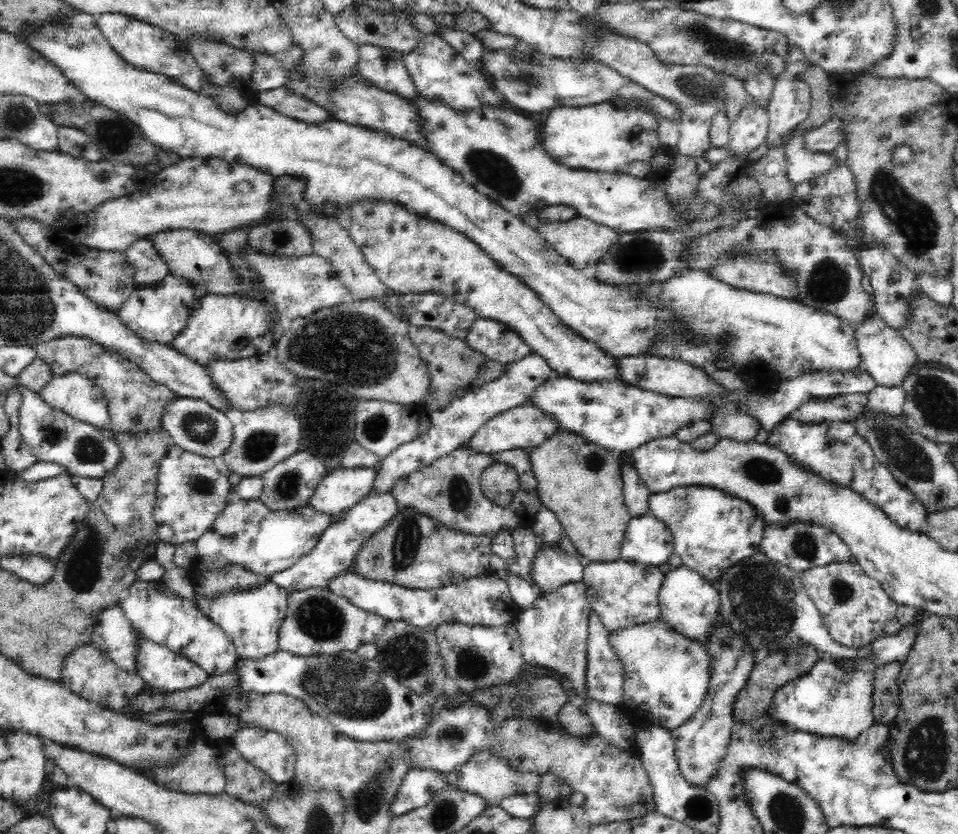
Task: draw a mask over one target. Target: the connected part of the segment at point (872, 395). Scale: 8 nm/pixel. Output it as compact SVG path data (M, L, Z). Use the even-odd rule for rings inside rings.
M882 387L876 388L867 394L867 406L874 417L879 414L888 414L897 419L903 414L905 403L905 392L903 387Z

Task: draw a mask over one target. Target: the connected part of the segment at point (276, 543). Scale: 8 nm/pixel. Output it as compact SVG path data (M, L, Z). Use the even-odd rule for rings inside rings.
M232 490L224 511L216 517L211 528L194 542L195 562L202 572L220 572L228 566L242 566L247 572L270 579L304 558L319 544L324 530L340 522L342 516L326 515L309 505L290 512L273 512L259 499L244 500Z

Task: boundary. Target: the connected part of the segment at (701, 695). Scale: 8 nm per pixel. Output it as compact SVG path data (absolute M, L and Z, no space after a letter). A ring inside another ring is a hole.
M664 621L630 626L626 630L609 632L610 645L624 665L624 700L621 711L629 721L651 722L665 729L682 726L706 698L713 658L700 642L692 646L691 640L671 630Z

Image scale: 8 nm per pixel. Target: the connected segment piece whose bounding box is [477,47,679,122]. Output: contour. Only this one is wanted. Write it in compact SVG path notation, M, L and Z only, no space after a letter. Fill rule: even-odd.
M524 47L507 50L488 50L485 48L481 64L477 66L487 83L509 106L530 115L544 114L557 106L581 107L610 101L622 97L628 101L637 101L651 106L659 116L673 118L679 122L678 109L660 96L648 93L636 82L627 80L617 70L593 60L580 61L569 58L557 58L530 49L530 54L523 54Z

